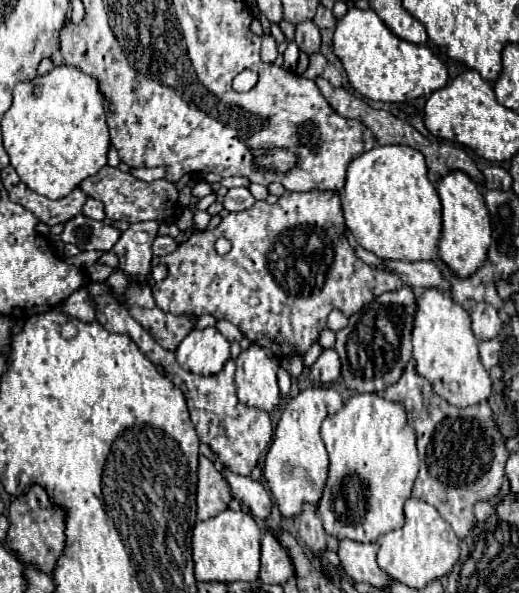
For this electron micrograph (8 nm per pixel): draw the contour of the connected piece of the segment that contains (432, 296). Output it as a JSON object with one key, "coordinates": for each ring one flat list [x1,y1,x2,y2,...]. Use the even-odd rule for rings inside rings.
{"coordinates":[[426,289,418,297,418,311,416,311,416,323,414,323,414,331,412,331,412,343,414,343,412,357,418,363,416,371,422,377,426,377,432,383,432,387,436,389,436,393,440,397,444,397,448,403,452,403,456,407,470,407,470,405,478,405,490,397,490,377,488,377,488,371,484,369,484,365,480,363,478,339,472,333,470,315,456,301,452,301,452,297,448,297,440,289]]}

